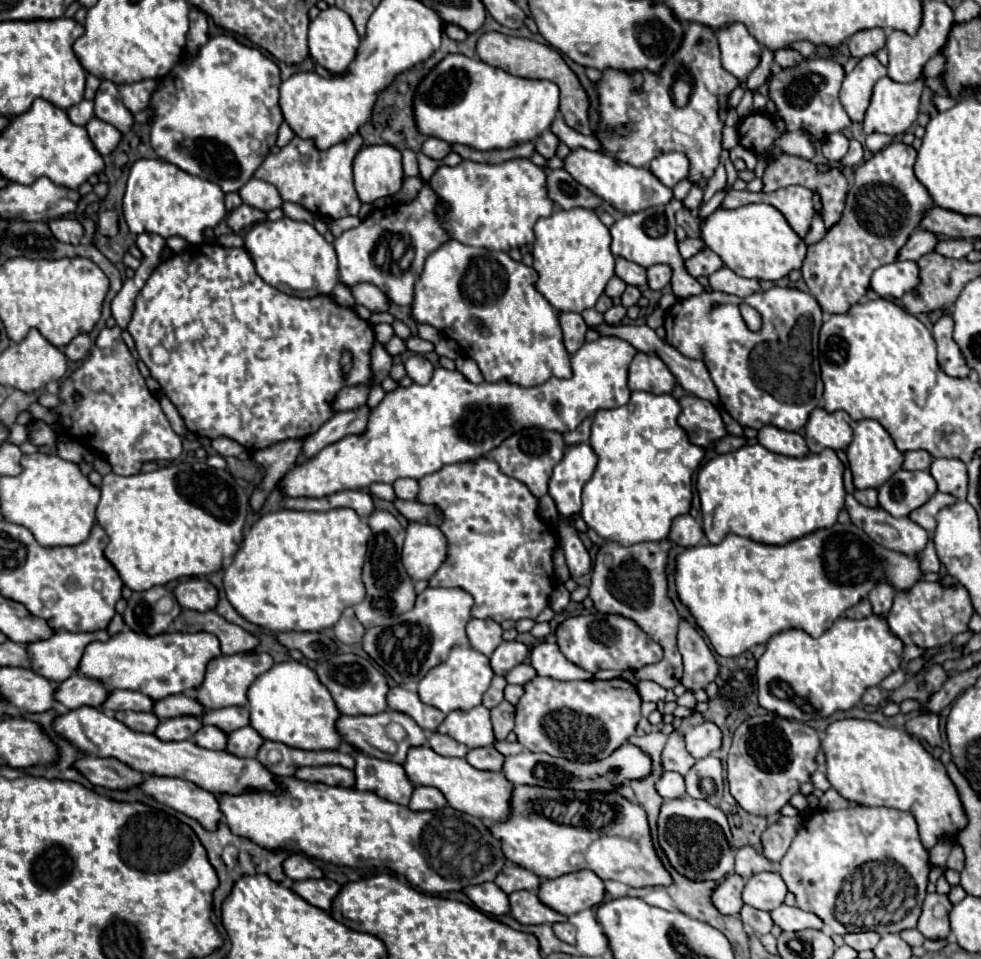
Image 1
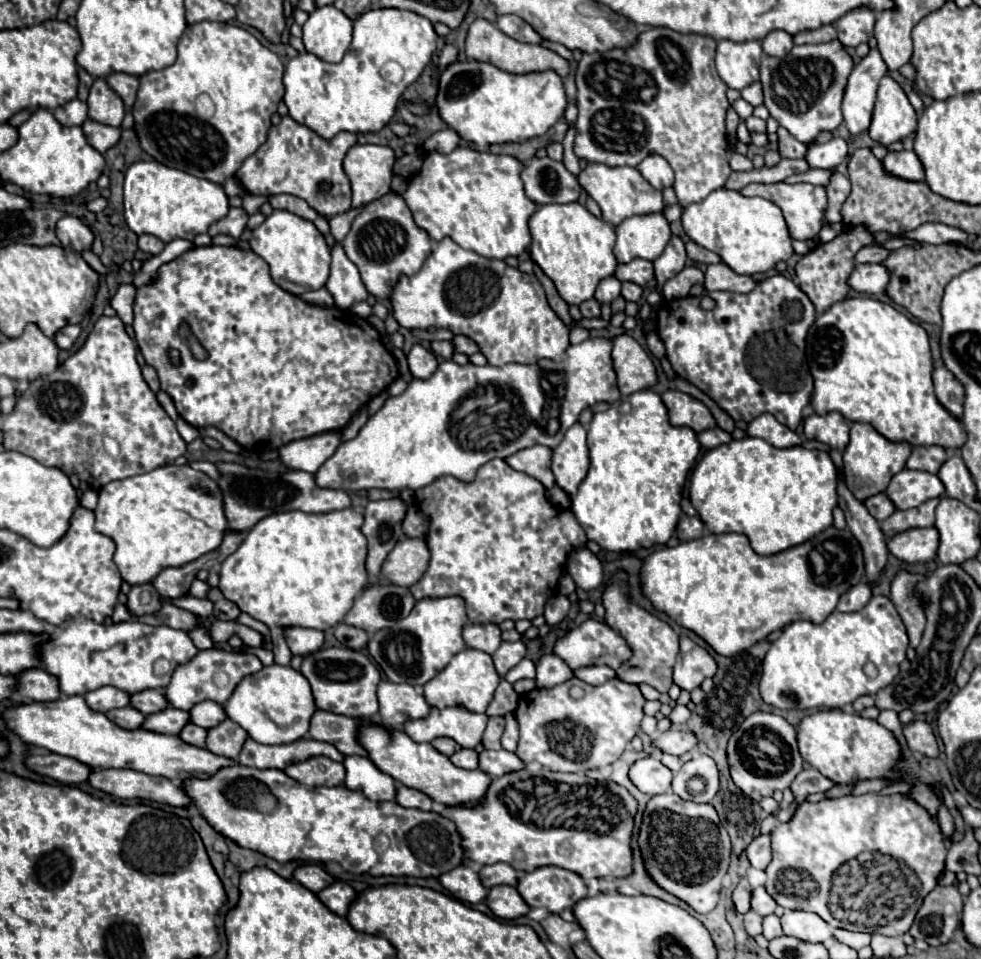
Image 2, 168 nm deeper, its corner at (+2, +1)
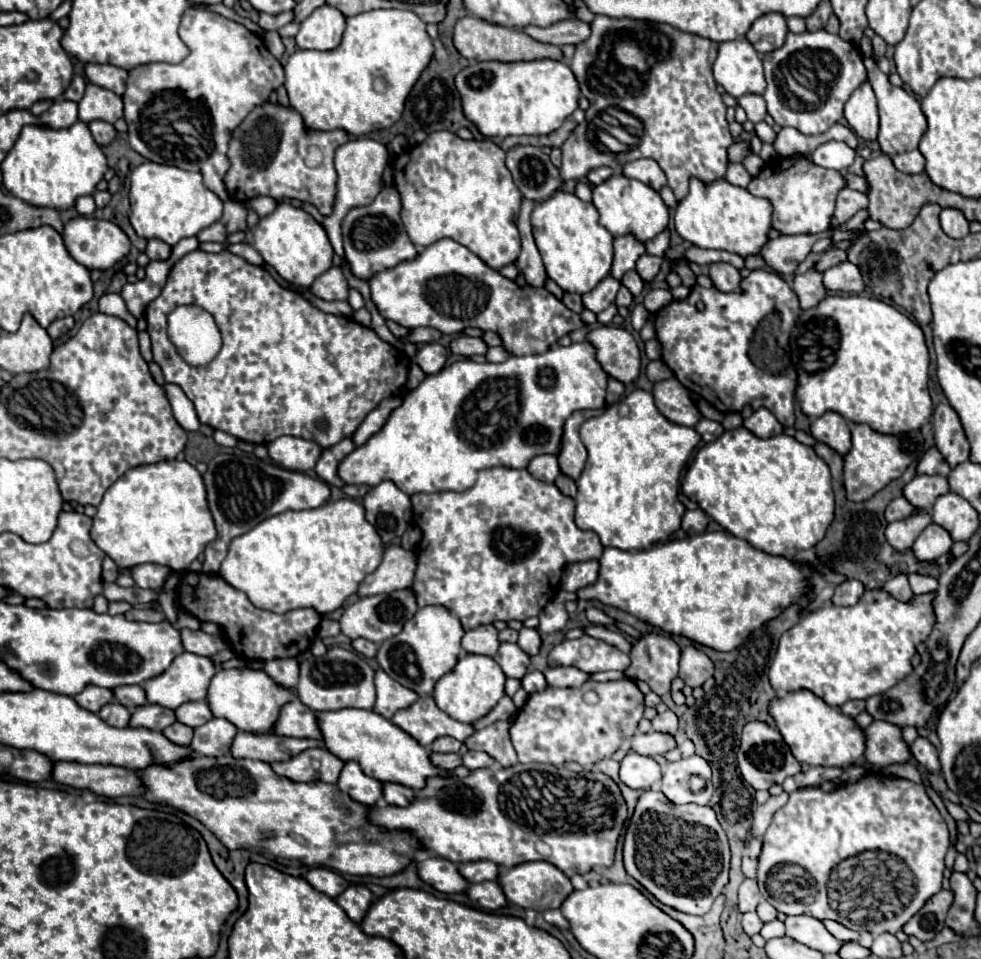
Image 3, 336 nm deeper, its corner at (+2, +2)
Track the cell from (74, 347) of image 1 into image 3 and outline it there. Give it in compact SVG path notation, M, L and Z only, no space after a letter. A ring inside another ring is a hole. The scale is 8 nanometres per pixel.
M63 317L63 319L55 319L49 327L47 327L47 333L57 339L61 335L65 335L69 329L73 327L73 317Z

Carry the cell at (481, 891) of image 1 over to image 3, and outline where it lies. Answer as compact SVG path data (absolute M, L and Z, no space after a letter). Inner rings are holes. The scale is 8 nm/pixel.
M429 857L425 861L419 861L417 875L423 883L435 887L441 893L463 893L469 885L459 875L455 863L447 859L439 859L439 857Z

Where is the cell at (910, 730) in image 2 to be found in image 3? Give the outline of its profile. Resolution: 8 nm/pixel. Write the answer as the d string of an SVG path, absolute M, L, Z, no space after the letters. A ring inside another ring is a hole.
M917 737L917 739L915 739L915 743L913 743L909 749L911 749L913 757L915 757L923 767L927 767L929 771L935 771L935 773L939 773L939 771L941 771L937 749L929 743L929 739Z

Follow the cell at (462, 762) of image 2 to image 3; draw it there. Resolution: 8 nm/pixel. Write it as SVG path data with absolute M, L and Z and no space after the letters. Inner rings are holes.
M429 753L429 759L431 759L431 763L435 765L435 767L439 767L439 769L445 769L445 771L451 771L451 769L455 769L455 767L459 767L461 765L461 755L457 755L457 753L449 753L449 755L443 755L443 753Z

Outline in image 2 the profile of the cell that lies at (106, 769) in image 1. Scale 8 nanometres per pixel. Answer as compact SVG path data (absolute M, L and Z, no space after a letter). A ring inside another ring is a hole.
M31 754L27 758L27 766L43 776L49 776L53 780L59 780L63 784L81 784L89 780L91 766L85 766L83 762L77 762L75 758L61 756L61 754Z

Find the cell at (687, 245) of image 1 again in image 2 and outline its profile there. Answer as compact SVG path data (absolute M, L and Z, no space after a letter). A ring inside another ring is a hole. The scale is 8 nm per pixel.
M687 242L687 256L691 262L699 264L699 266L709 266L709 264L717 264L721 258L717 254L713 254L711 250L705 250L703 246L697 246L695 242Z

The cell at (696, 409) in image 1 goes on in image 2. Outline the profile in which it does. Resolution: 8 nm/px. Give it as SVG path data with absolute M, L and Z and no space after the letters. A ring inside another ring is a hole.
M667 390L661 398L669 410L669 420L673 426L689 426L697 434L717 426L709 408L693 396L679 390Z

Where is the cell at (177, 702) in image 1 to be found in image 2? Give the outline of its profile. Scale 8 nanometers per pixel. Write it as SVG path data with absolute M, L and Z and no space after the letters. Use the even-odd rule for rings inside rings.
M143 690L143 692L137 692L131 696L131 706L147 716L147 714L165 710L169 706L169 702L161 690Z

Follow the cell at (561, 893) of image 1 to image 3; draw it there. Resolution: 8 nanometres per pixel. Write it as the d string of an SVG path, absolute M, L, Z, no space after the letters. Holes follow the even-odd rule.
M529 861L529 863L515 865L511 869L499 871L497 883L501 885L509 903L519 905L523 909L535 909L535 911L557 909L565 901L565 897L573 891L571 881L555 865L547 861Z

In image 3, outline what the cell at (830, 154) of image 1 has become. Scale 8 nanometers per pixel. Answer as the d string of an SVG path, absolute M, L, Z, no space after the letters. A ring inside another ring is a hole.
M827 141L823 145L819 145L813 153L811 153L811 159L815 165L819 167L825 167L825 169L837 169L837 171L843 171L847 169L853 159L855 159L855 151L841 143L841 141Z

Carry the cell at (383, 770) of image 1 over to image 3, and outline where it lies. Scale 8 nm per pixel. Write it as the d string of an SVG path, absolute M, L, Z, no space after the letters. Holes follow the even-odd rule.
M355 761L345 763L345 767L339 775L337 787L343 793L347 793L353 801L357 801L361 805L369 805L369 807L375 805L383 795L381 783L373 777L367 777Z

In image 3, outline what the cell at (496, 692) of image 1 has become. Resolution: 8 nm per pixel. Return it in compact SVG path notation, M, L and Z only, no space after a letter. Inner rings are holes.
M505 695L505 697L501 697L501 701L489 711L489 715L485 715L483 719L479 719L473 727L475 729L483 729L483 727L487 727L487 725L491 725L491 723L495 723L495 721L499 721L499 719L511 719L513 715L517 713L517 709L515 709L515 705L513 705L513 701Z

